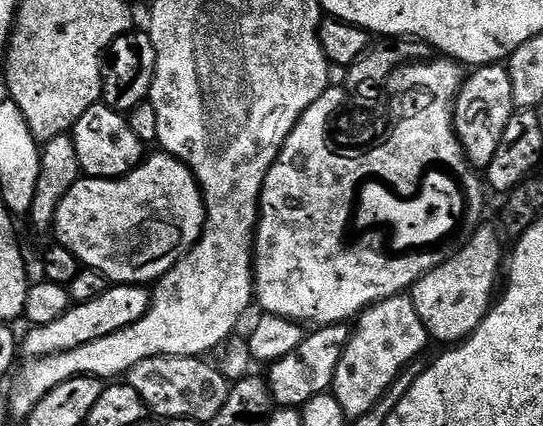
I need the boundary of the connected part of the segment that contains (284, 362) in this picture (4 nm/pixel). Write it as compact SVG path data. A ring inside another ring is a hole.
M345 325L323 326L307 333L302 343L286 356L269 363L268 381L275 403L282 408L300 408L312 396L327 393L334 385L334 373L346 347L351 331ZM314 333L314 334L310 334Z

